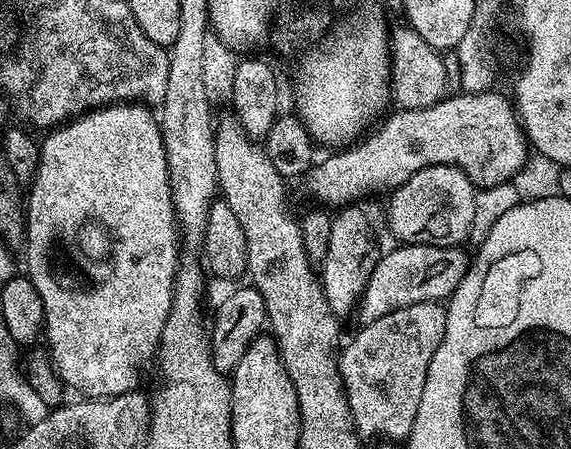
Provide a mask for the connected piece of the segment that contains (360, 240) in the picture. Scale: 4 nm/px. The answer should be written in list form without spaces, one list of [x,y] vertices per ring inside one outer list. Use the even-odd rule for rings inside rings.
[[[343,206],[331,218],[330,240],[326,257],[320,266],[320,280],[328,305],[340,319],[357,308],[357,303],[367,285],[378,258],[376,243],[367,215],[361,206]]]

